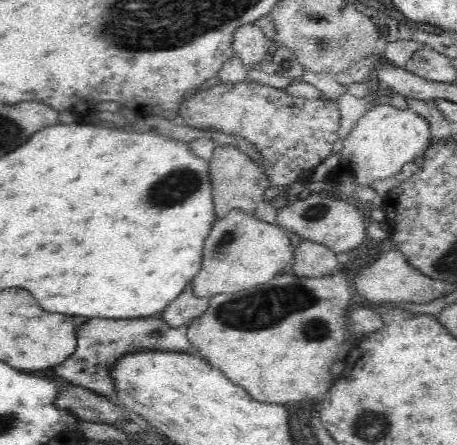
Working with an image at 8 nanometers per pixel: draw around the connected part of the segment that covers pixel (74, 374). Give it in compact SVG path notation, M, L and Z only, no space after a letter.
M152 317L121 319L131 322L115 322L107 318L89 318L85 324L77 328L77 340L75 350L63 364L51 368L55 370L55 376L71 382L71 385L83 387L93 393L103 395L105 398L114 397L116 385L113 377L114 369L127 354L133 352L179 352L191 354L193 345L188 337L188 324L171 326L165 319Z

